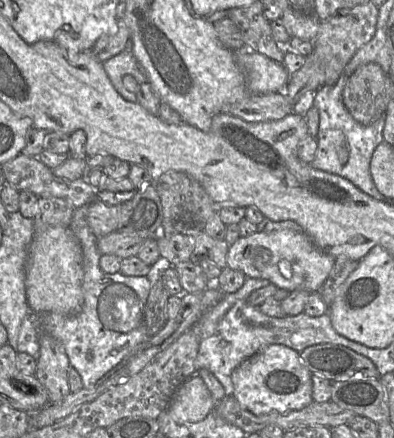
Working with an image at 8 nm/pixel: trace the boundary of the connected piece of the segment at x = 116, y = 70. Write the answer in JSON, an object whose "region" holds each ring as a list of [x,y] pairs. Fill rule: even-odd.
{"region":[[[131,39],[127,42],[122,52],[103,63],[103,68],[115,90],[125,100],[137,102],[136,94],[125,88],[123,77],[125,75],[132,75],[139,84],[149,82],[149,80],[134,56]]]}

